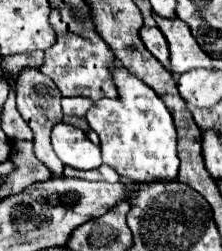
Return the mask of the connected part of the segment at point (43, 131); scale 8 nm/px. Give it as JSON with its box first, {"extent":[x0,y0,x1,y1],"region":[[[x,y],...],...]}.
{"extent":[17,68,63,176],"region":[[[23,68],[19,72],[19,78],[17,78],[17,108],[19,108],[19,114],[23,116],[23,120],[27,120],[29,128],[33,130],[35,134],[35,154],[37,158],[47,166],[51,168],[51,172],[55,176],[61,174],[61,168],[63,168],[63,162],[55,156],[53,148],[51,148],[51,142],[49,142],[49,136],[51,136],[51,130],[57,122],[63,120],[63,112],[61,112],[61,94],[59,94],[59,88],[55,86],[55,82],[51,82],[51,78],[47,78],[39,68]]]}

